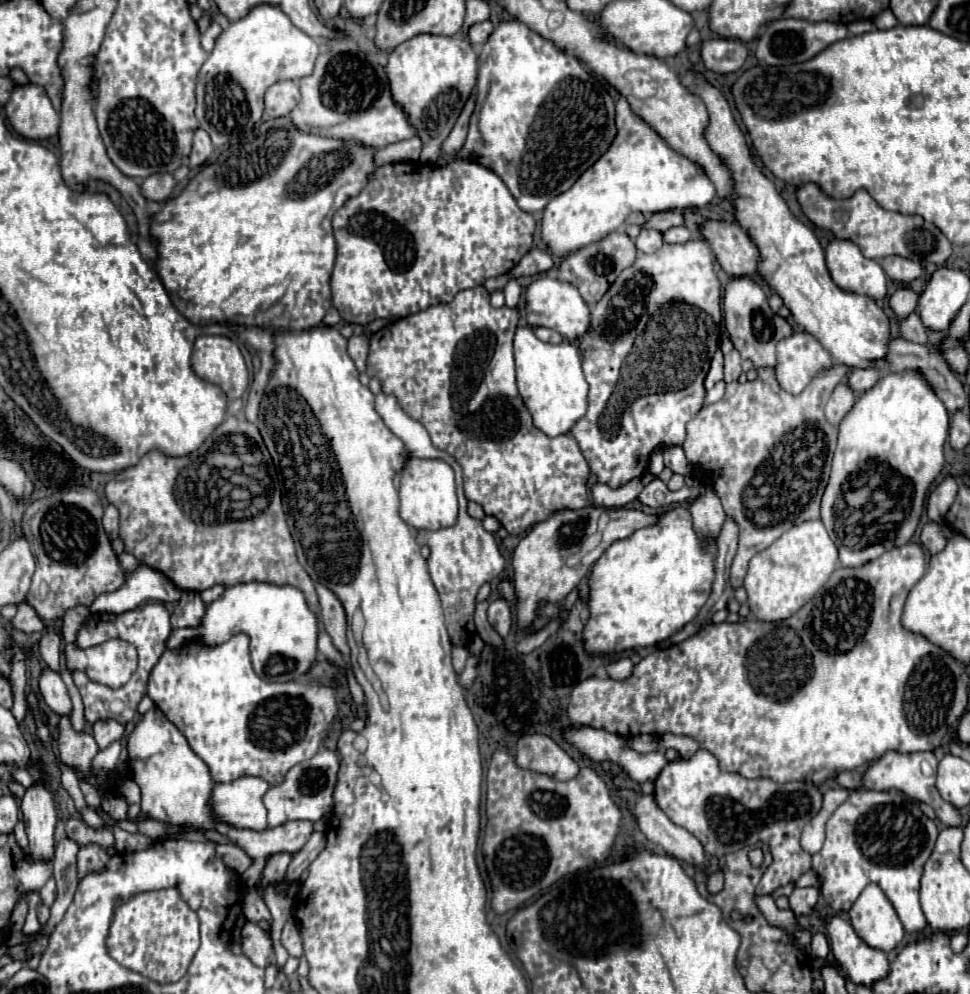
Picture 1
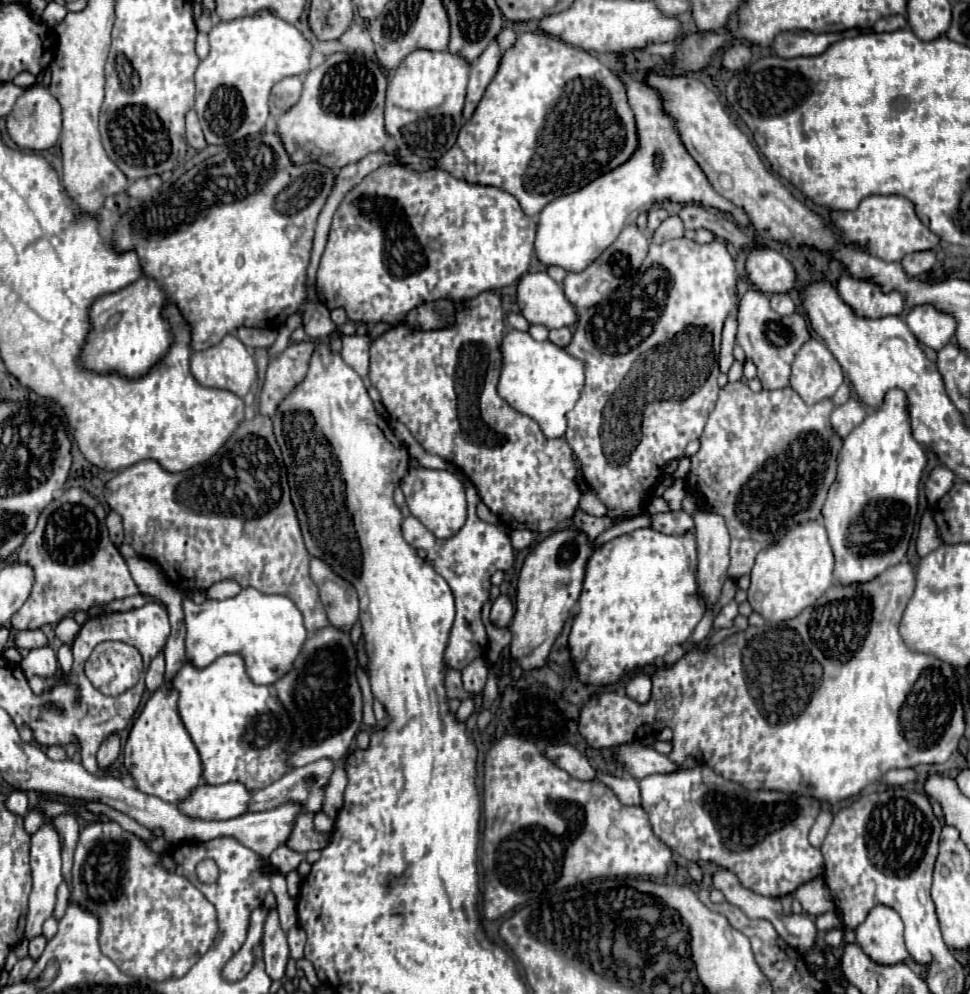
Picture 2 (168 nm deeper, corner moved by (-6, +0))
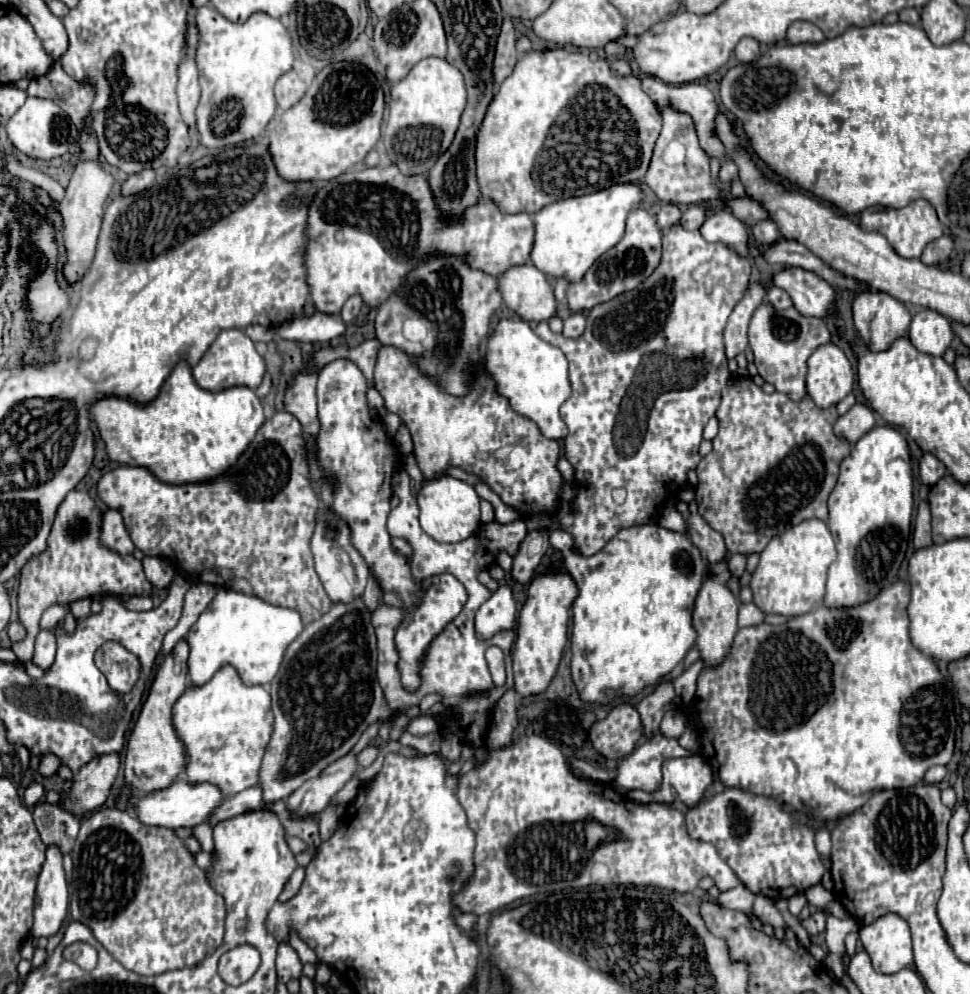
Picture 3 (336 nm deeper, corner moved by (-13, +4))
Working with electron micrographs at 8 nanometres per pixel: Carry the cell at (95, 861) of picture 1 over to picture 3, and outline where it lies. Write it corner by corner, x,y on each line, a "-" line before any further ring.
102,809
82,823
78,839
76,839
76,847
72,851
72,861
74,861
74,875
72,875
72,885
70,885
70,915
72,915
72,919
86,923
92,929
94,937
104,945
104,949
114,959
118,959
126,969
130,969
138,975
160,975
160,973
166,973
172,969
192,967
220,947
222,937
224,937
224,917
226,917
224,899
206,883
204,871
196,867
192,853
184,847
182,839
174,835
174,831
170,831
166,827
148,827
148,825
140,823
136,817
132,817
120,809

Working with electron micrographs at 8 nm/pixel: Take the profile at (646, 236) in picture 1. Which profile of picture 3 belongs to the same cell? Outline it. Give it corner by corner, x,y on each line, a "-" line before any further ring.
690,205
684,213
682,213
682,219
680,219
680,225
684,229
700,229
700,225
704,223
706,219
706,213
702,207
698,205

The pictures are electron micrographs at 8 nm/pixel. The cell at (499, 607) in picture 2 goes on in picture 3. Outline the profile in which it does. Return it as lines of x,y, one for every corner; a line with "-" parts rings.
500,585
496,593
478,609
476,627
478,637
486,639
486,635
494,635
494,631
514,629
516,625
516,601
508,585

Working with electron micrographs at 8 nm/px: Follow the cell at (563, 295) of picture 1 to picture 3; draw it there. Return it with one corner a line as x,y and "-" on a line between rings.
534,265
512,267
510,271
506,271
506,275
502,275
500,287
502,287
502,297
506,307
516,311
524,321
548,321
558,313
558,301
554,297
552,281
546,273
542,273

